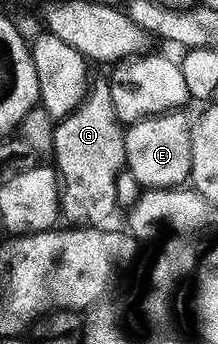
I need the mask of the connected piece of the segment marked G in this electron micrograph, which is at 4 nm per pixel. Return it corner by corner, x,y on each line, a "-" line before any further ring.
102,78
95,84
96,81
85,91
77,108
53,130
51,159
60,178
60,215
77,228
107,225
112,211
118,208
115,183
126,168
125,125
116,117
108,80

